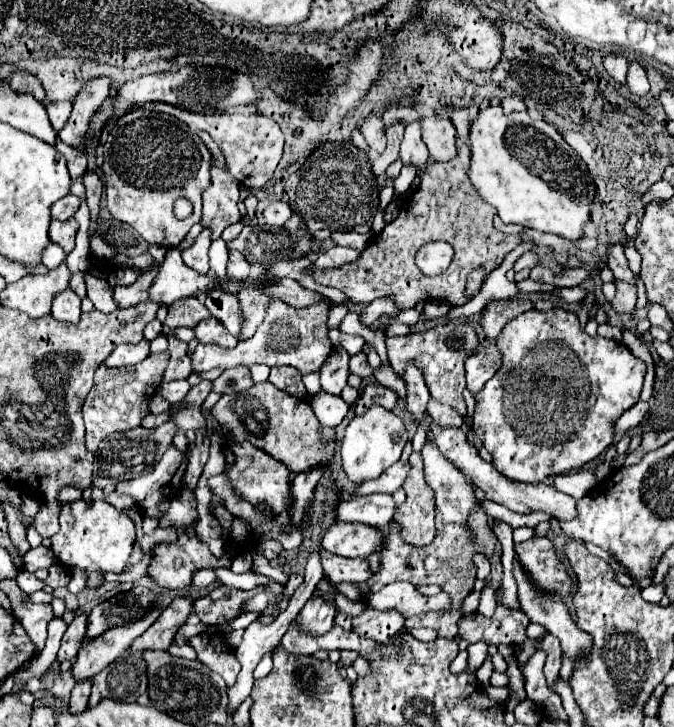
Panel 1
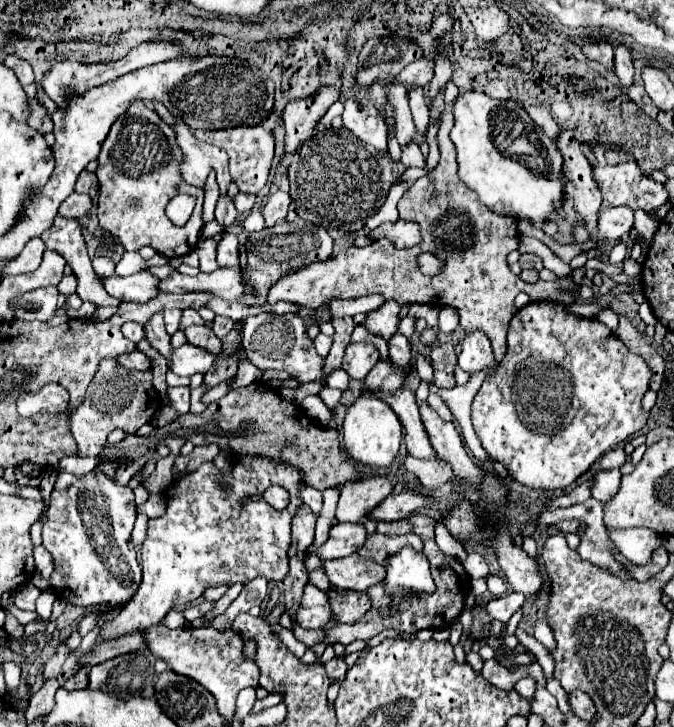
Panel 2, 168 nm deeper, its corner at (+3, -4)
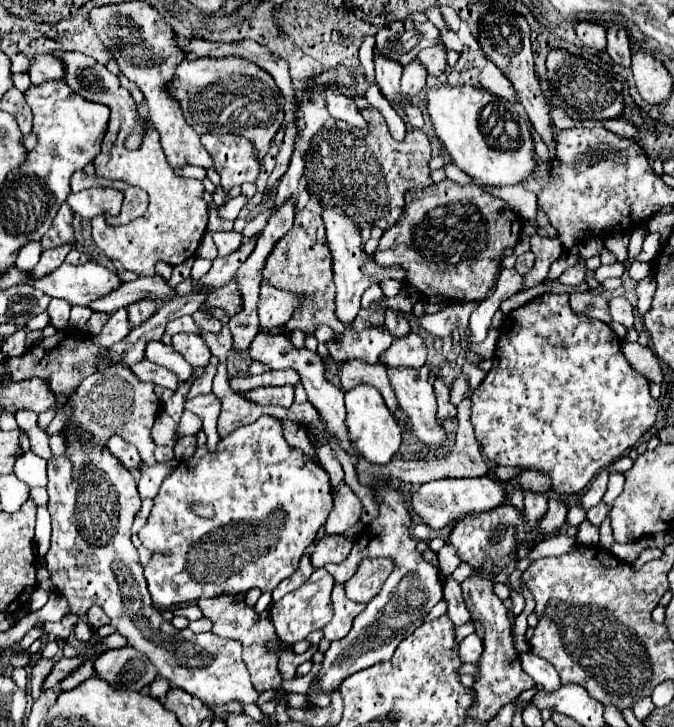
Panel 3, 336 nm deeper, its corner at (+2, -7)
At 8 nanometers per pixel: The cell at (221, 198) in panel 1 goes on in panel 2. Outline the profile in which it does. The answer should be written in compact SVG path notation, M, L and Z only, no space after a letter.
M174 118L174 132L176 132L176 142L182 148L184 160L180 164L180 176L184 182L190 182L192 186L202 188L206 182L206 176L210 172L216 172L216 180L220 186L220 192L226 194L230 180L228 174L228 156L222 148L210 146L206 142L200 142L190 128Z

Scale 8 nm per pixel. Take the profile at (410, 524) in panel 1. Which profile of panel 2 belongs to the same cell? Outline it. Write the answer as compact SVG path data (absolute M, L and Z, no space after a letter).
M414 456L406 458L406 470L410 470L412 474L416 474L416 478L428 488L440 488L442 484L446 484L452 478L452 468L450 464L446 464L442 458L432 458L432 460L420 460Z

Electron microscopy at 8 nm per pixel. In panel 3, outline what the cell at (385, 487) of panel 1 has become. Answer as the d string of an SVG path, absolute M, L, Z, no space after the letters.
M343 483L335 493L335 505L327 517L325 531L329 535L343 535L349 527L353 527L361 519L361 513L363 513L363 503L351 491L351 487Z

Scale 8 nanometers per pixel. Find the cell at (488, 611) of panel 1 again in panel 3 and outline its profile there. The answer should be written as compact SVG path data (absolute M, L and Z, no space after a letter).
M531 651L519 655L523 670L532 678L536 684L540 684L545 691L553 692L559 687L559 675L555 668L545 661L533 655Z

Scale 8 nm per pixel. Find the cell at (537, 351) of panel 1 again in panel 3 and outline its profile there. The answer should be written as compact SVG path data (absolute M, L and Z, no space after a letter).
M553 293L529 301L505 317L493 367L471 401L471 423L487 461L547 473L551 477L551 489L563 495L581 491L599 469L631 449L657 417L657 401L649 395L649 381L623 359L621 341L611 327L573 313L569 295Z

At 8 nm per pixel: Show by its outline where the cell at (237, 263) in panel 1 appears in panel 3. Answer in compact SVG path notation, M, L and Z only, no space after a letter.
M231 231L231 233L213 233L213 241L219 249L219 257L227 257L231 253L235 253L237 247L241 247L241 233L237 231Z

